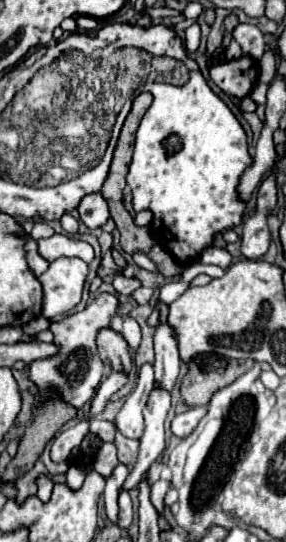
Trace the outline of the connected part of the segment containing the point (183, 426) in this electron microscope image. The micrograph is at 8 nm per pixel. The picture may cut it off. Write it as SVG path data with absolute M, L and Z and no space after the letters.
M195 406L195 408L189 408L183 414L177 414L171 422L171 432L179 438L189 436L193 432L193 428L199 424L199 420L205 416L205 412L207 412L205 406Z

